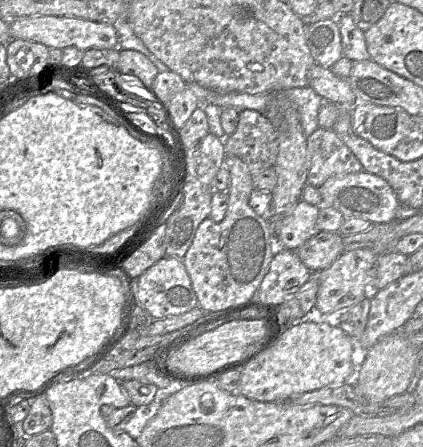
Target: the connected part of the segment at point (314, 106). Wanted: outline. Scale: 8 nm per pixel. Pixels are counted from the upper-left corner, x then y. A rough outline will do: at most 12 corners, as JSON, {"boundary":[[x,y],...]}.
{"boundary":[[310,86],[285,93],[299,113],[305,136],[319,127],[324,99]]}

